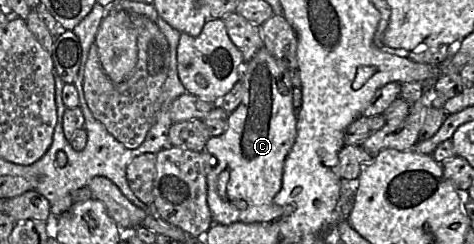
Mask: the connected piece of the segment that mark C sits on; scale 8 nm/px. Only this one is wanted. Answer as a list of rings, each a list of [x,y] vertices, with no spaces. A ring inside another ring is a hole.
[[[265,47],[256,52],[253,58],[245,62],[241,70],[243,95],[238,107],[229,114],[225,132],[210,137],[205,150],[216,158],[216,165],[207,173],[207,205],[213,224],[230,225],[236,222],[246,224],[277,221],[292,213],[293,207],[280,207],[274,198],[281,189],[283,166],[296,139],[296,117],[292,105],[293,86],[289,70],[276,61]]]

